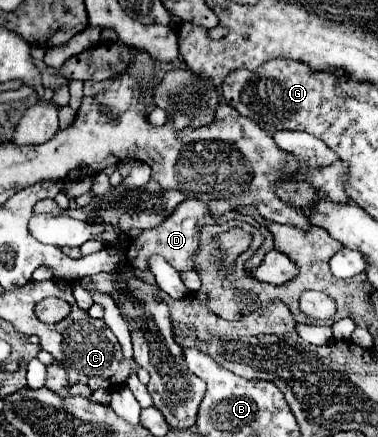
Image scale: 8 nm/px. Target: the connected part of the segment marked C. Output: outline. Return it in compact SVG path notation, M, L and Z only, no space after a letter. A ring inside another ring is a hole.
M73 305L73 311L67 319L55 323L37 327L37 337L41 339L41 347L49 351L55 361L63 363L69 373L69 385L73 383L85 383L95 389L119 389L127 383L131 375L137 375L141 369L133 359L125 359L121 345L113 331L105 325L103 319L91 319L87 311L81 311L77 305Z

